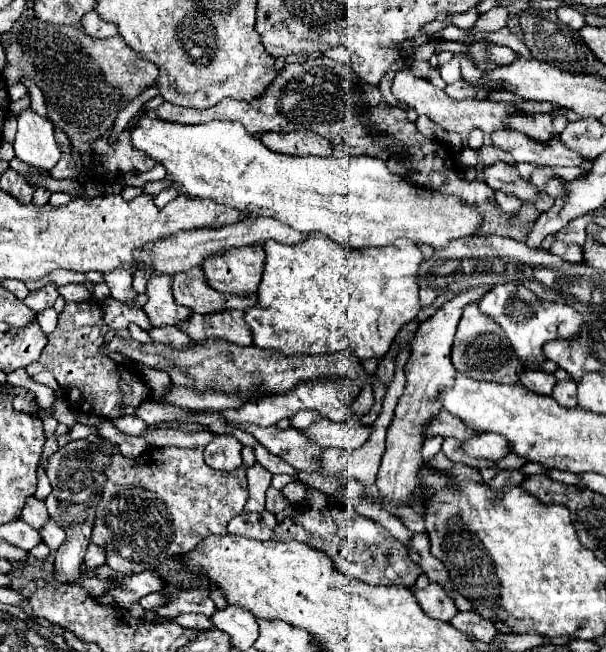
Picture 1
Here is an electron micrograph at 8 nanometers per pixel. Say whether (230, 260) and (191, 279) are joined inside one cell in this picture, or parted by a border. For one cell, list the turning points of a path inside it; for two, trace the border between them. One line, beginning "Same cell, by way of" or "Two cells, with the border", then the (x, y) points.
Two cells, with the border (200, 266), (207, 287), (213, 288), (223, 295), (244, 297), (257, 293)

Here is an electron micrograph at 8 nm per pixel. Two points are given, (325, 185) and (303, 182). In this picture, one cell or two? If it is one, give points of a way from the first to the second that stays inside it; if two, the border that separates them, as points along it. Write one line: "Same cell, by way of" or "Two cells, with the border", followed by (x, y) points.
Same cell, by way of (314, 184)

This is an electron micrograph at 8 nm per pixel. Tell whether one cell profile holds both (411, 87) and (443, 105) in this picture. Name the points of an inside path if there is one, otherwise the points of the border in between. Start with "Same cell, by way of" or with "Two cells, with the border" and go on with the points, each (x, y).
Same cell, by way of (427, 100)

